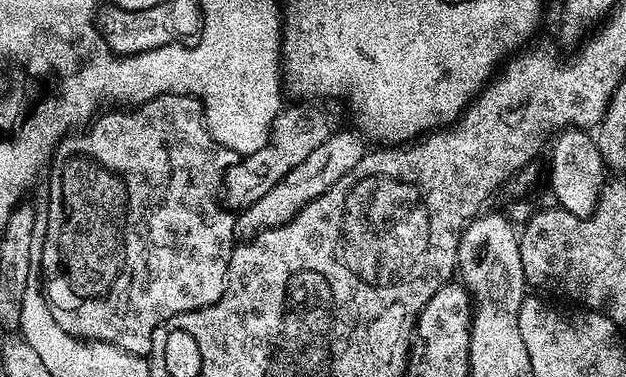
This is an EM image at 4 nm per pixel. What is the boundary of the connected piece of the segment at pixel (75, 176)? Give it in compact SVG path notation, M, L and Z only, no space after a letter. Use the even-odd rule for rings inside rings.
M164 93L147 103L126 108L124 111L105 112L94 116L84 131L77 131L68 137L62 137L57 148L53 150L52 158L47 165L47 173L49 169L49 206L45 209L43 229L63 229L63 249L65 249L67 257L61 257L61 259L73 261L73 263L67 261L65 267L71 265L73 273L79 273L85 277L83 289L89 289L89 297L91 297L91 293L99 293L99 297L101 297L101 305L85 305L87 311L89 309L95 311L95 313L85 313L85 319L87 319L85 327L81 327L83 325L81 321L77 323L79 327L73 327L75 331L83 329L80 340L102 341L119 347L125 353L148 355L153 346L153 332L164 321L180 313L214 305L223 295L227 283L229 260L235 248L235 234L233 232L234 214L222 204L219 194L223 189L225 172L239 160L239 155L235 151L215 143L215 139L209 133L209 128L205 126L205 112L200 99L192 97L189 93Z

